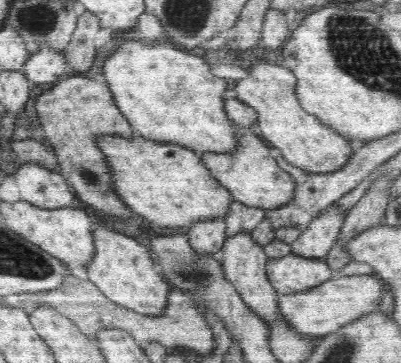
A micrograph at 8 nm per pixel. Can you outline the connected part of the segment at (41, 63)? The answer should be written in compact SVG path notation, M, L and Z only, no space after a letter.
M44 47L29 55L27 63L22 65L20 72L32 83L37 85L58 83L69 74L70 68L67 59L60 51Z

